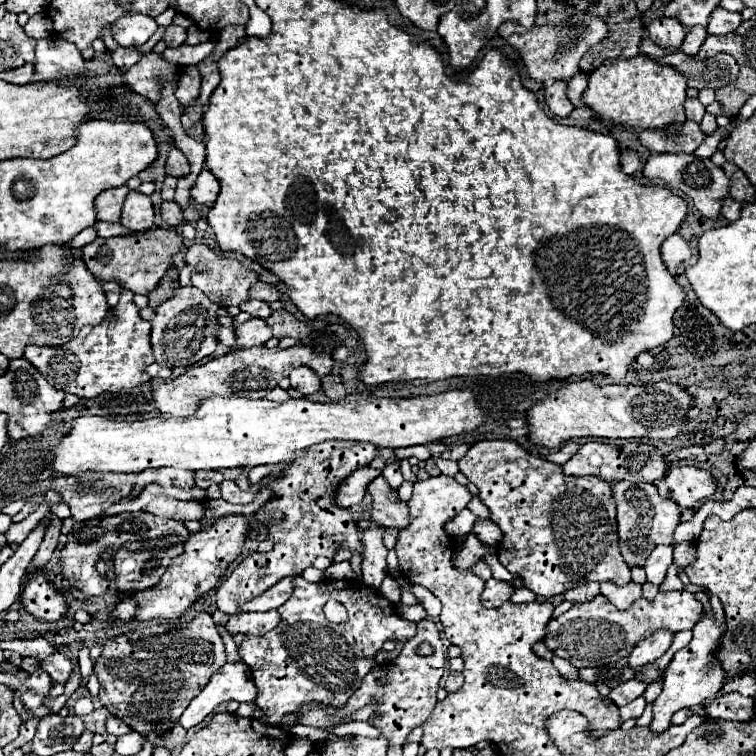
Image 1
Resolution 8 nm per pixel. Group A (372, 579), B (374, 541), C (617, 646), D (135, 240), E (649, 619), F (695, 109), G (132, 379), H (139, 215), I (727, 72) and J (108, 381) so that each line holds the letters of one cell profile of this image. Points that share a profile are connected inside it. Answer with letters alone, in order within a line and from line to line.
A B
C E
D
F
G J
H
I

